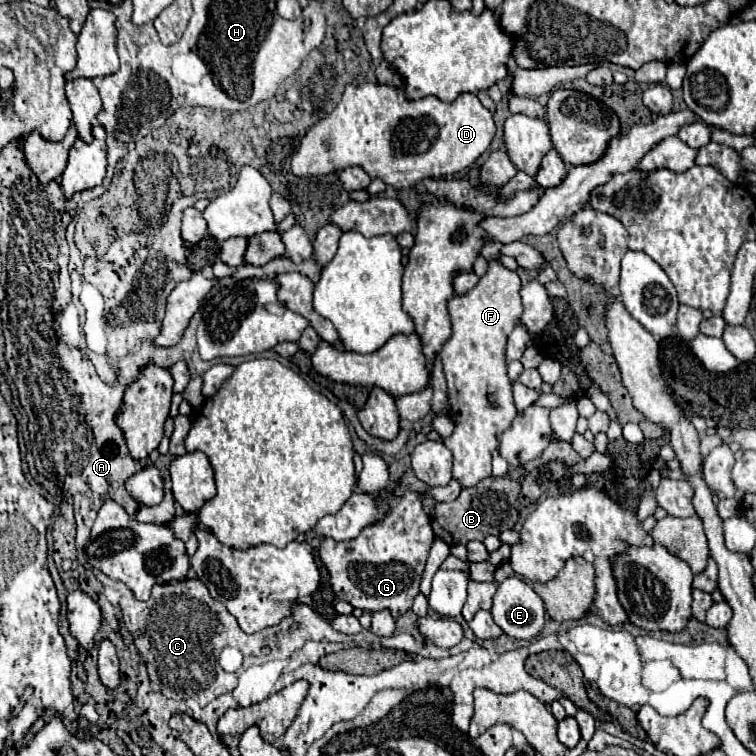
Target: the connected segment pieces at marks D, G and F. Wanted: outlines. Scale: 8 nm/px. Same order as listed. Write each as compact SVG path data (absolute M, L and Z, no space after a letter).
M377 82L347 86L337 108L309 128L301 146L291 158L291 170L295 176L321 176L349 166L361 166L371 178L381 178L385 184L395 188L409 188L425 178L441 178L473 166L475 160L489 148L493 136L493 114L479 102L475 94L461 94L451 104L435 96L425 96L411 102L405 98L401 88L379 86Z
M383 490L383 494L393 508L383 522L365 528L349 542L323 538L319 556L329 570L331 588L339 600L365 612L389 608L393 618L399 618L411 608L413 598L419 594L421 574L435 534L431 530L429 516L423 512L421 494L405 492L401 498L391 498L389 490Z
M491 260L487 274L479 280L479 284L467 292L465 296L455 296L449 300L449 316L453 322L453 332L449 340L441 348L443 374L447 380L447 398L449 398L449 418L455 422L455 430L449 438L445 438L445 446L453 452L453 478L459 480L461 488L475 486L477 482L491 476L491 456L499 446L499 436L511 426L511 420L517 416L517 408L513 404L513 382L507 376L505 362L505 344L511 330L517 326L523 306L521 306L521 280L517 272L507 270L499 260Z

